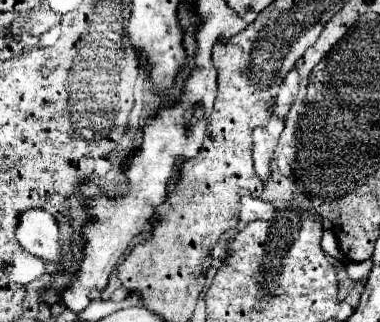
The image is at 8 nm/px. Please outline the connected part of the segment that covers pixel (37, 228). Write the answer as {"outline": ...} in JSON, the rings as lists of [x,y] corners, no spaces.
{"outline":[[[28,209],[20,215],[16,239],[26,251],[44,261],[58,263],[62,259],[58,223],[44,209]]]}

